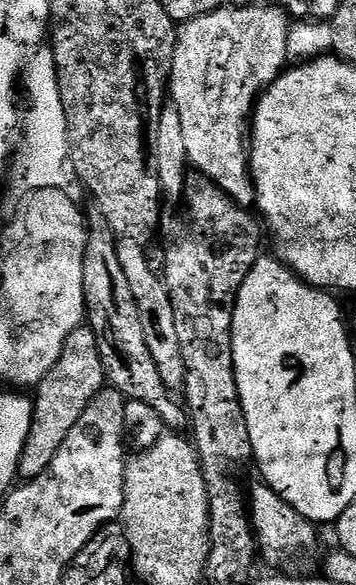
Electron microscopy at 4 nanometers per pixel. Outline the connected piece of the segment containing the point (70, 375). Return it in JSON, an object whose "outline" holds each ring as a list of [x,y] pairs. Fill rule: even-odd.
{"outline":[[[84,324],[78,326],[65,340],[65,348],[53,364],[50,372],[40,380],[33,390],[33,420],[29,428],[29,436],[25,440],[25,448],[21,452],[18,477],[30,480],[41,476],[49,464],[53,464],[53,456],[61,452],[61,444],[65,444],[69,432],[73,432],[73,424],[81,420],[85,408],[105,388],[105,375],[101,352],[97,348],[97,336],[91,327]]]}

